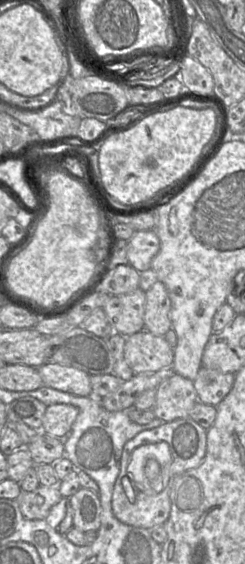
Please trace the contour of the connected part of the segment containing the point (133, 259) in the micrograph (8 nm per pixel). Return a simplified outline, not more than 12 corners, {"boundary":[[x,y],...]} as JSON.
{"boundary":[[154,230],[135,231],[128,264],[147,271],[159,249]]}

